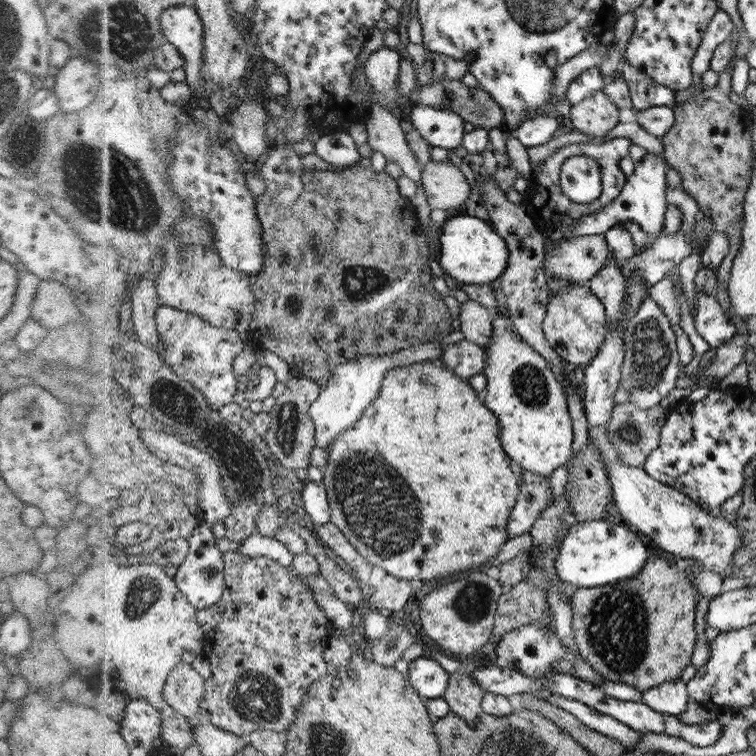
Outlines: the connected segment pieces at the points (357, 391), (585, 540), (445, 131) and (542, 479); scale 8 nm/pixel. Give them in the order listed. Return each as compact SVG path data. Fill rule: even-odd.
M418 343L402 350L385 353L381 356L368 355L367 357L358 357L358 359L350 360L350 362L338 366L328 381L328 386L322 391L320 398L311 408L312 418L316 421L317 436L319 446L328 449L331 452L335 446L336 440L340 435L344 435L344 431L350 430L362 418L364 409L376 398L382 380L388 369L406 366L412 363L422 363L430 360L430 358L440 358L443 356L441 351L445 348L444 343Z
M594 520L570 527L568 534L562 538L555 567L563 581L578 588L592 588L634 578L643 570L647 558L648 550L635 530L607 520Z
M419 103L412 106L407 118L406 126L415 128L432 148L455 149L463 142L465 122L460 113Z
M522 470L520 479L524 479L524 483L519 489L519 502L515 504L511 519L508 520L508 532L512 538L532 530L540 514L547 510L549 499L553 496L549 489L548 477L530 470Z

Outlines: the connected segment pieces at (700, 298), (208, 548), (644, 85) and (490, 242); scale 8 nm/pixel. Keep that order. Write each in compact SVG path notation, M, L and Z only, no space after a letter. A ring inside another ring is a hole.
M696 289L694 326L711 349L720 347L736 336L736 327L722 312L718 300L709 293Z
M208 522L202 523L194 535L189 538L190 553L175 577L179 587L183 590L184 596L192 601L198 609L205 609L220 602L226 592L226 560L224 552L218 546L218 537L214 533L214 527Z
M626 56L620 58L619 69L630 86L633 110L646 110L652 106L665 106L673 109L678 104L678 96L666 86L658 84L656 80L648 79L644 73L632 68Z
M458 215L446 219L441 228L440 260L442 270L460 284L489 285L503 277L510 265L510 250L502 236L495 232L494 226L474 216Z

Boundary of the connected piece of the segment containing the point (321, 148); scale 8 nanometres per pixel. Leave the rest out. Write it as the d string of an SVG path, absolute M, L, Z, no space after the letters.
M348 131L324 134L316 144L316 153L342 170L358 164L362 159Z

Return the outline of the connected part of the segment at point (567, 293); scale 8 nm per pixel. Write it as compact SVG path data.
M580 283L566 287L564 291L552 295L547 304L546 317L542 321L542 328L546 341L552 349L570 364L584 368L597 355L606 340L604 320L607 312L604 312L604 303L587 286Z

